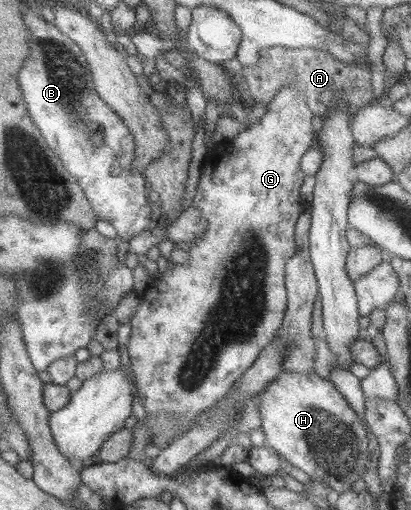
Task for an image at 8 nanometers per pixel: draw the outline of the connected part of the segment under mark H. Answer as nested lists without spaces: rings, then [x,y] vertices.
[[[281,372],[259,394],[261,430],[265,444],[299,468],[310,479],[319,480],[335,494],[350,493],[352,482],[362,477],[368,465],[366,430],[355,410],[329,379],[316,373]]]

